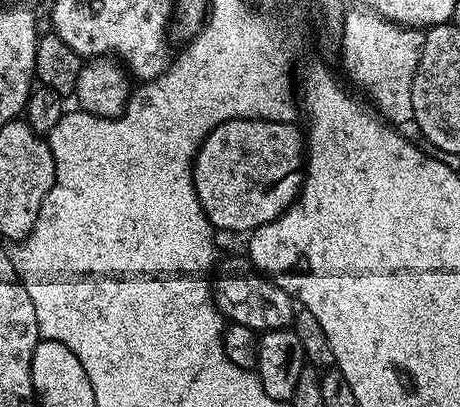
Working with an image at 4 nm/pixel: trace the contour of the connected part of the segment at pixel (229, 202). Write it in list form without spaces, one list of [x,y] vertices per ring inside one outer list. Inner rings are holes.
[[[233,119],[221,123],[203,140],[195,156],[195,166],[191,170],[197,199],[212,229],[247,235],[277,219],[291,206],[292,201],[299,196],[305,168],[305,133],[297,126],[290,121]]]

